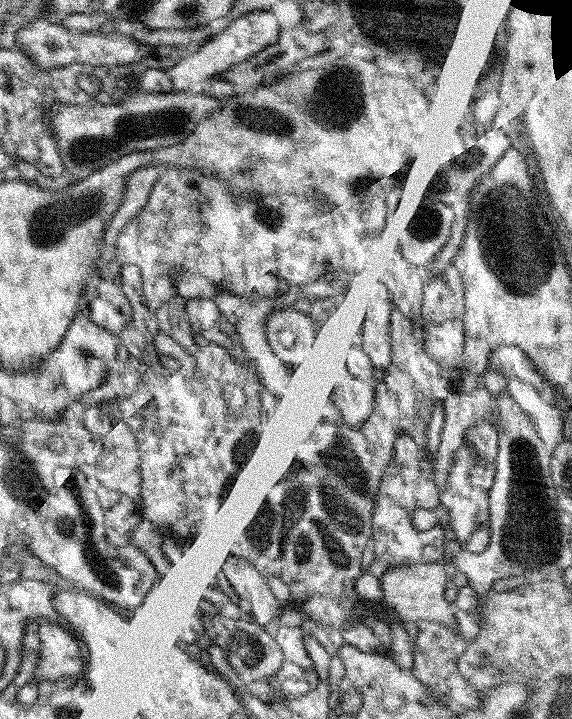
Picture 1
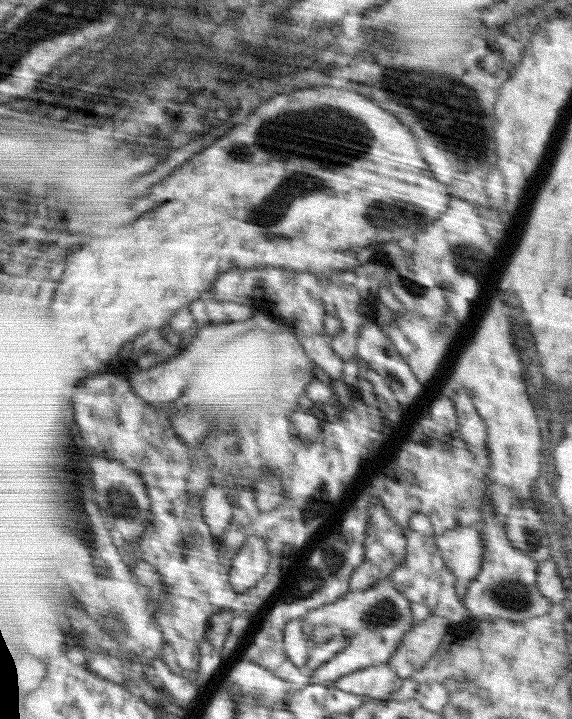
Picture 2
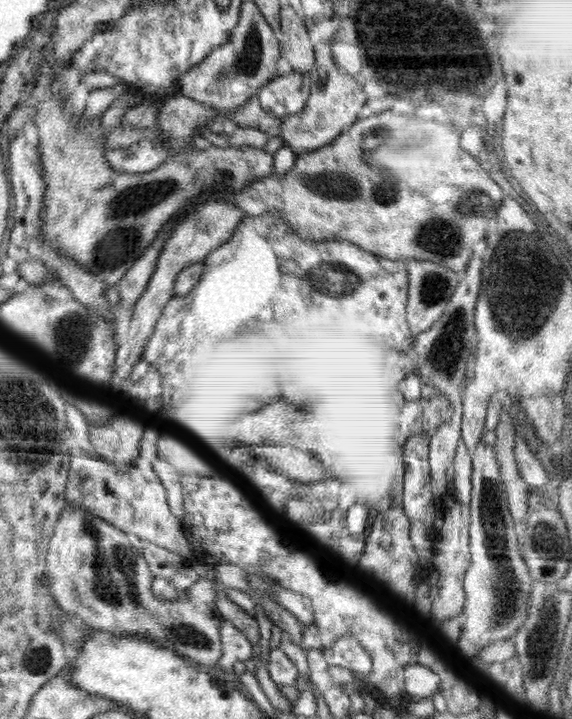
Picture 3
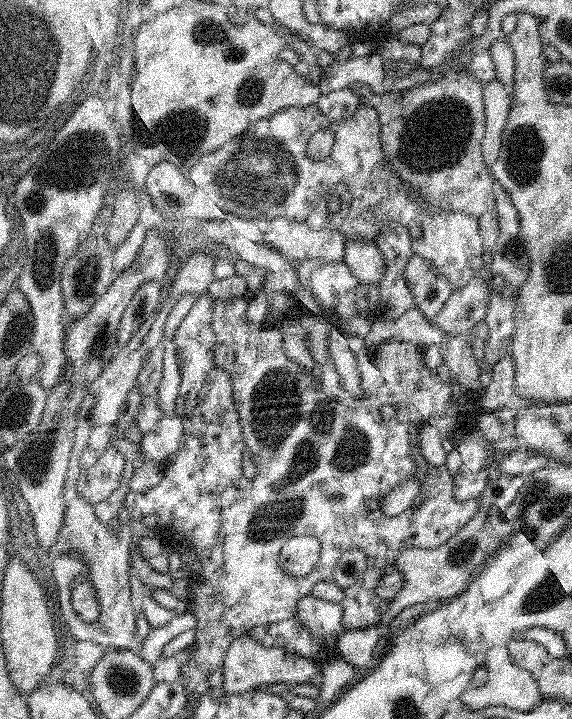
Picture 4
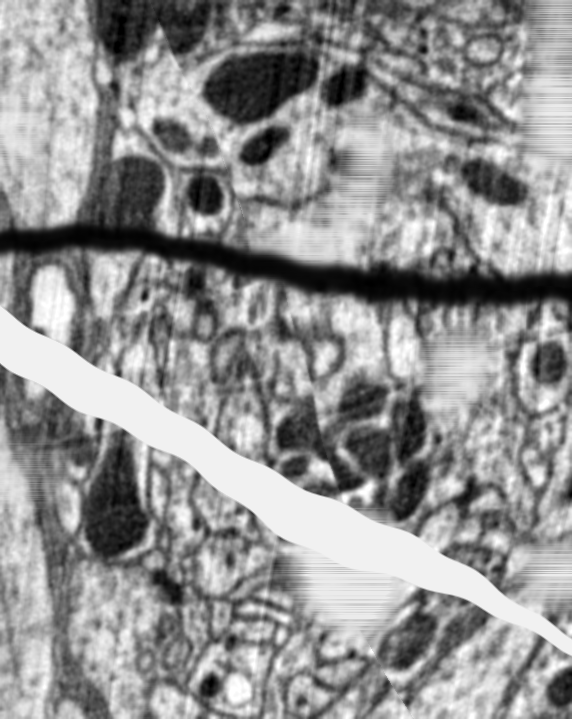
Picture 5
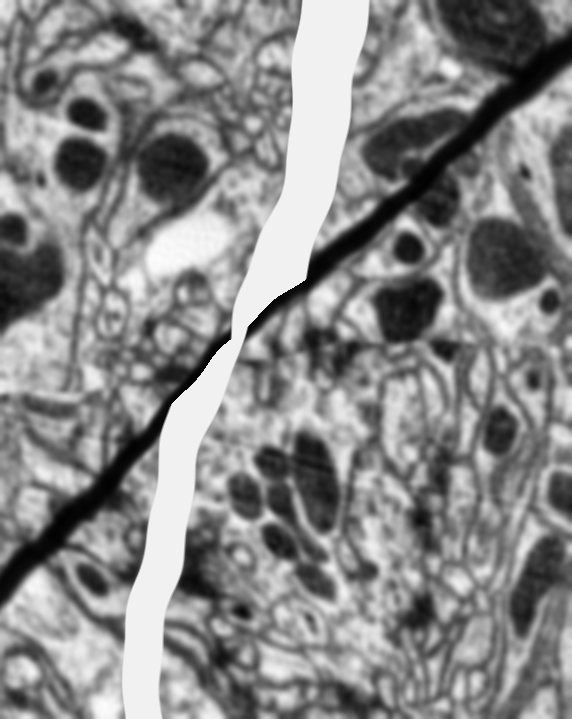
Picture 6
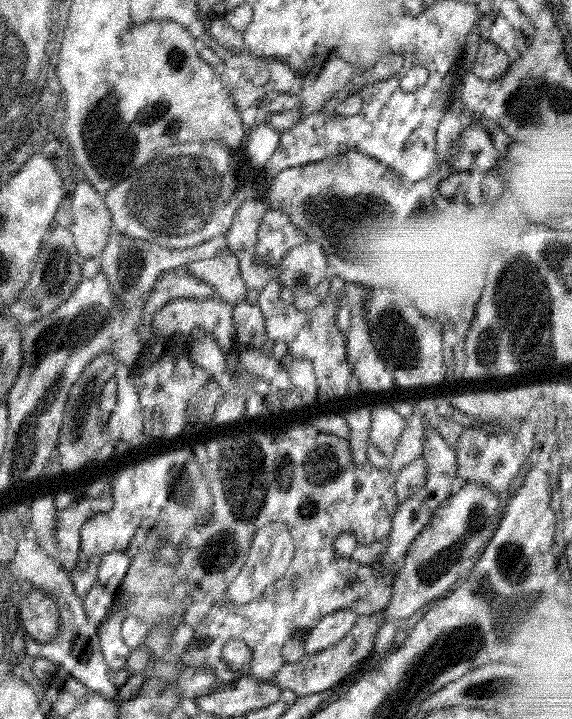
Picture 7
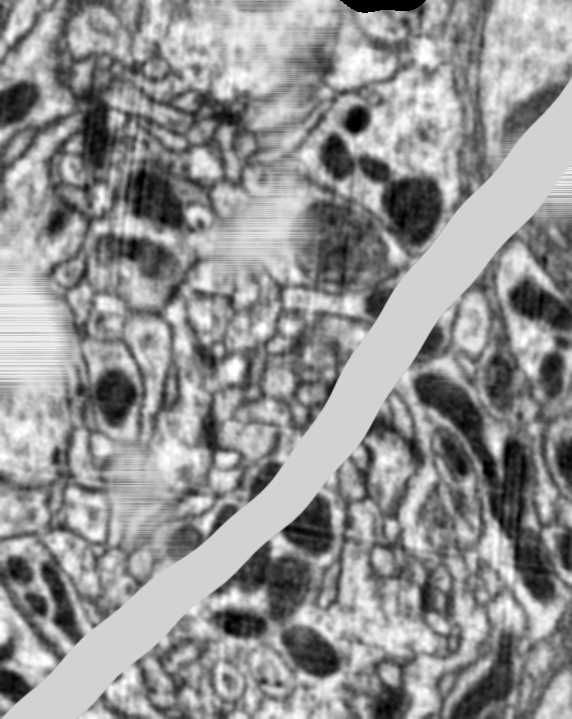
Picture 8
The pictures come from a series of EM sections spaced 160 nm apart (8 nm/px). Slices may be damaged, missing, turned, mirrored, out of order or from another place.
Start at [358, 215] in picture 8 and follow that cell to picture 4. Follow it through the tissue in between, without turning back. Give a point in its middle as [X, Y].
[263, 173]

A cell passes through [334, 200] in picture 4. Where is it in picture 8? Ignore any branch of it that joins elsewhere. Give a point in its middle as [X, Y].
[181, 453]

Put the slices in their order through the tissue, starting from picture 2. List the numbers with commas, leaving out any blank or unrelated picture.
2, 5, 1, 3, 6, 4, 8, 7

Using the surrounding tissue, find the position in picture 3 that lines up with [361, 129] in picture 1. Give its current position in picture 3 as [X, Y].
[392, 189]

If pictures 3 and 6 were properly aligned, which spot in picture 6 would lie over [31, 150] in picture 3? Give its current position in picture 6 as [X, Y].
[13, 40]

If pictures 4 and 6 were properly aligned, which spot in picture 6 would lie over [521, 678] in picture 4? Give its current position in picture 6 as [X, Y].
[25, 699]

